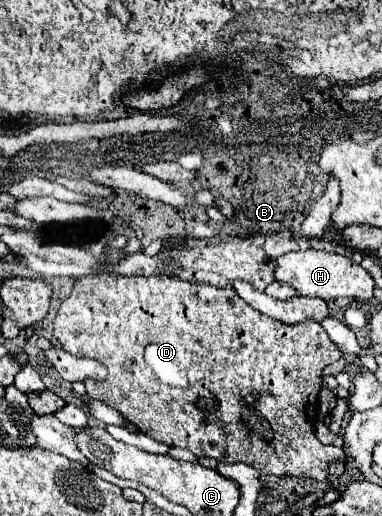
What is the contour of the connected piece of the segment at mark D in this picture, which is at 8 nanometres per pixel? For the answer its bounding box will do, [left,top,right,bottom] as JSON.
[54,275,344,481]

